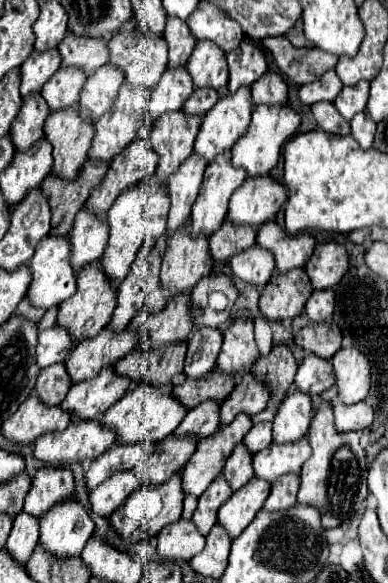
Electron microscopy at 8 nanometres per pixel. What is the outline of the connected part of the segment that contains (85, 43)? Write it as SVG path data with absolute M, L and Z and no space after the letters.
M68 32L58 46L62 54L62 66L80 66L86 74L92 74L104 62L108 62L108 46L104 38L80 38Z

